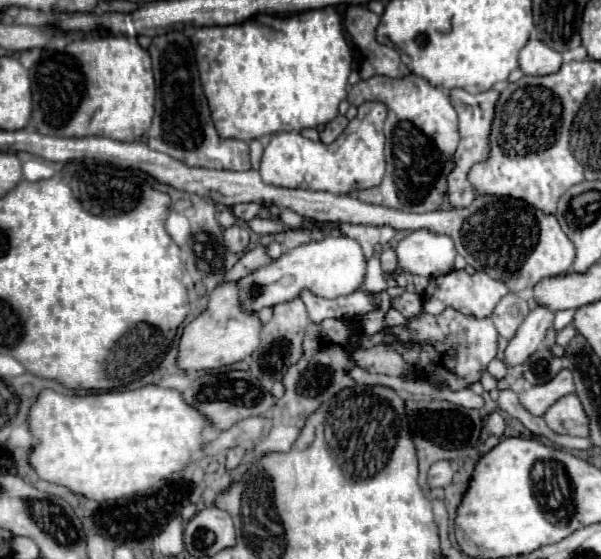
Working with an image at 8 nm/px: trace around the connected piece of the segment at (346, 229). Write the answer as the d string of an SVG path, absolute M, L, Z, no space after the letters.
M338 222L338 228L342 234L358 240L362 248L366 250L366 256L373 256L374 244L390 242L396 236L396 230L390 226L364 226L364 224L346 224Z

